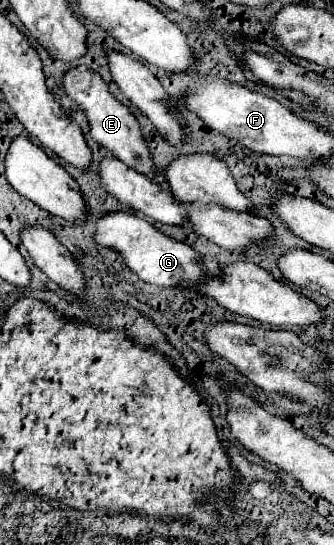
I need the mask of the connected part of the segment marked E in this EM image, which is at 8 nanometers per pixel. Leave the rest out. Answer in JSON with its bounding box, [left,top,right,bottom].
[62,65,154,177]

